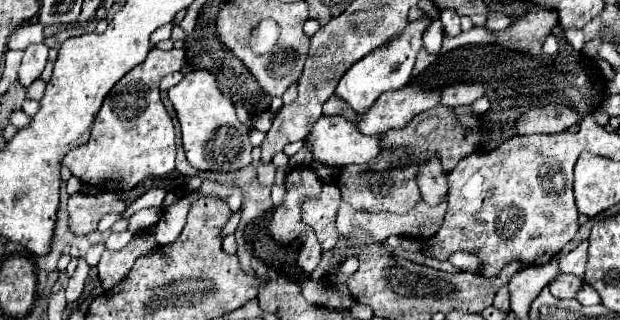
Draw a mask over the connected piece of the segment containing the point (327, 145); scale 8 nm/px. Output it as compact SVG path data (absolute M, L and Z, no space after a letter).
M321 117L311 133L305 139L311 145L313 159L325 163L329 167L343 167L343 165L361 165L381 153L381 135L363 135L355 123L345 121L343 117Z

